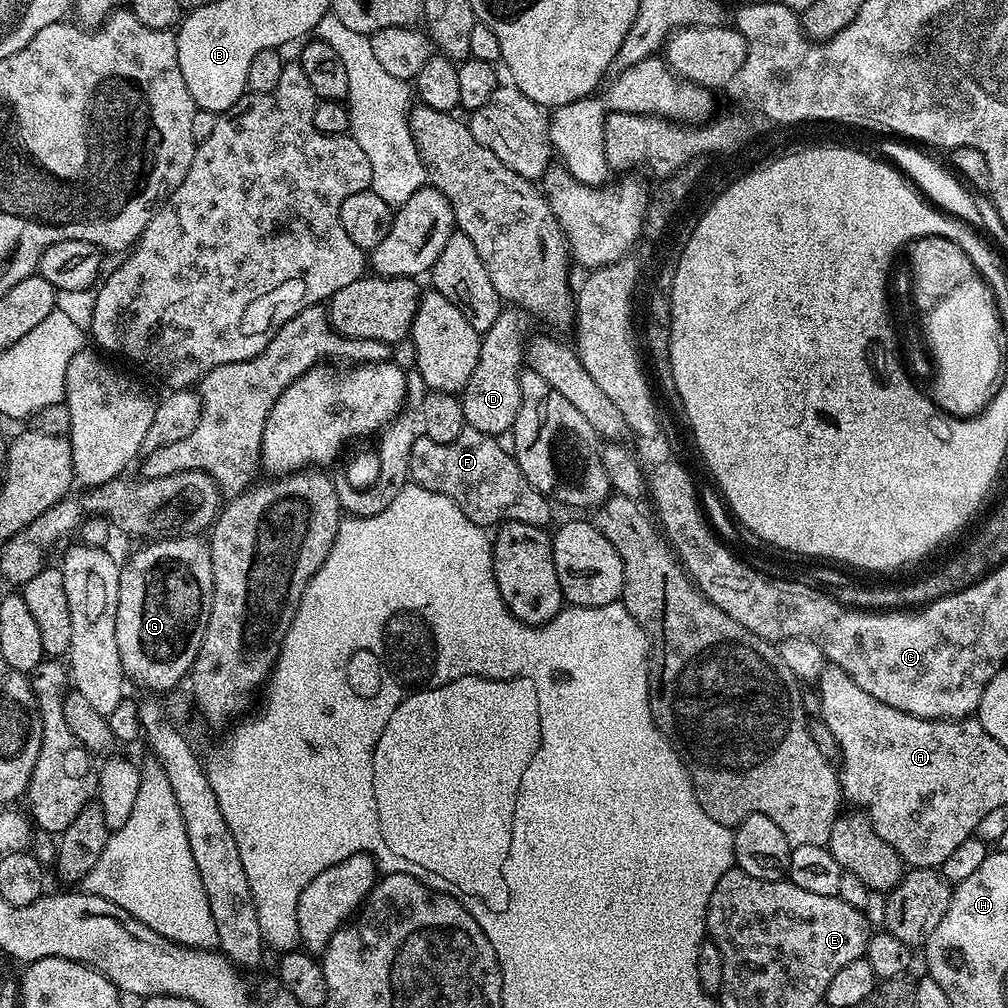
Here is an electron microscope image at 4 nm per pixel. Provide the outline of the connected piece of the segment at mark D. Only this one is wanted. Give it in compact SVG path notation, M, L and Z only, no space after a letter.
M515 306L505 307L498 314L494 326L482 333L478 366L474 366L474 374L470 374L470 382L464 388L461 399L462 410L465 412L465 425L474 430L482 430L482 434L498 436L502 431L511 429L518 418L518 410L522 402L520 374L526 364L526 339L529 317Z

